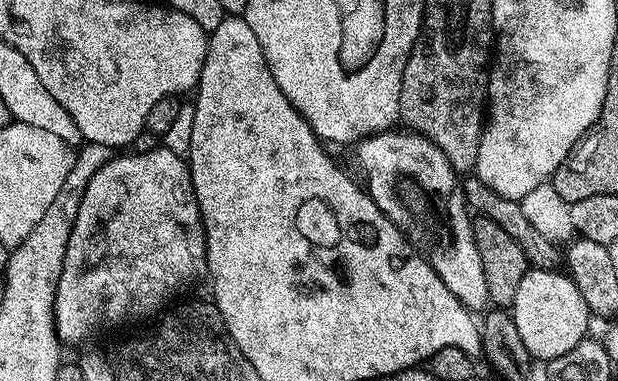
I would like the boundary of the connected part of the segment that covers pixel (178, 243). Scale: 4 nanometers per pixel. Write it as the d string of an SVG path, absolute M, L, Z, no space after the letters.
M173 149L128 153L114 155L91 176L81 191L79 211L71 227L71 237L67 239L63 271L57 280L53 303L53 328L62 346L87 340L100 327L101 321L107 320L120 305L125 317L160 314L168 301L175 300L184 289L206 276L205 224L186 158Z

